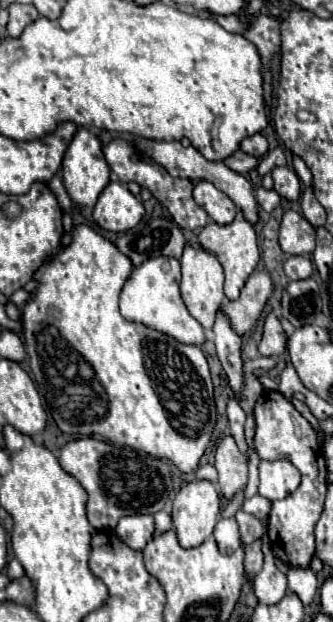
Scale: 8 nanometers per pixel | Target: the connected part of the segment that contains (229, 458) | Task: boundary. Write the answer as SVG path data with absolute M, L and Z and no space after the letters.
M225 436L215 452L215 468L219 472L219 490L229 500L237 490L247 486L247 460L239 452L233 436Z

